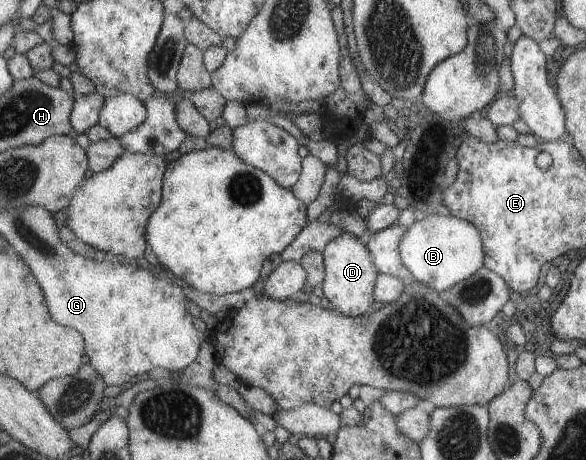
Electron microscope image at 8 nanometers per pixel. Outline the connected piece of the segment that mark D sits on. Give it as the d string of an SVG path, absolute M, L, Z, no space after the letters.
M342 231L321 253L324 266L321 286L323 296L332 304L332 308L339 310L344 316L355 317L364 314L372 302L372 288L379 273L367 246L363 246L354 235Z

